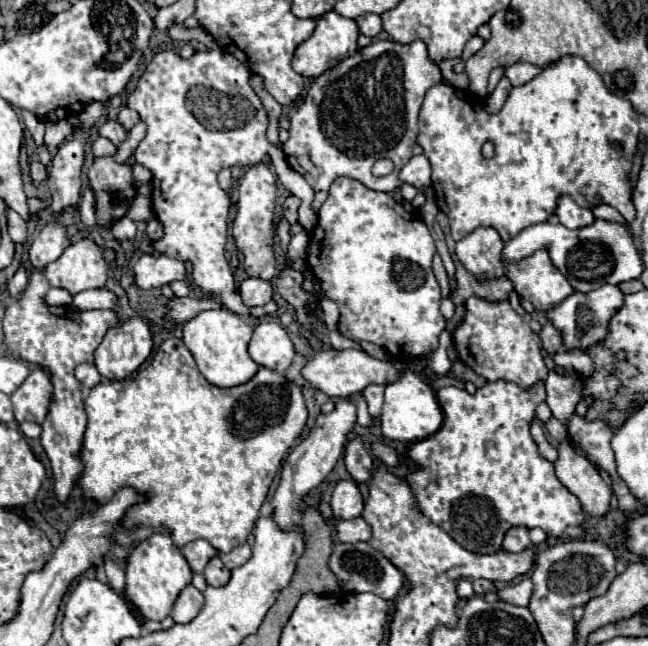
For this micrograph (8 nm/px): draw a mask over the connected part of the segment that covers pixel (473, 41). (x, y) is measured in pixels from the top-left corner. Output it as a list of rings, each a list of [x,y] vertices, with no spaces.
[[[472,36],[472,38],[470,38],[470,42],[468,42],[468,44],[466,44],[466,48],[464,48],[464,54],[462,54],[462,64],[464,64],[470,56],[474,56],[474,54],[476,54],[482,46],[484,46],[484,40],[482,40],[480,36]]]

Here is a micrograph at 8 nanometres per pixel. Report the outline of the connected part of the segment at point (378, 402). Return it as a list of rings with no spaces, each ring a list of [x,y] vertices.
[[[370,386],[362,392],[362,396],[368,402],[368,410],[370,410],[372,418],[380,418],[380,408],[384,402],[384,388],[382,386]]]

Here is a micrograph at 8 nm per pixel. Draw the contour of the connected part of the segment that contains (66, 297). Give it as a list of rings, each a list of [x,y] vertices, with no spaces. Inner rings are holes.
[[[50,288],[48,294],[44,296],[46,304],[50,306],[68,306],[72,302],[72,296],[66,292],[66,290],[60,290],[60,288]]]

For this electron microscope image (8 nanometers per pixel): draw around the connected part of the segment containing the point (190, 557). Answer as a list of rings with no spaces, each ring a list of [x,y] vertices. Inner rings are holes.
[[[194,540],[194,542],[188,542],[188,544],[182,548],[182,554],[184,554],[184,558],[188,560],[192,572],[202,572],[204,566],[206,566],[214,556],[218,556],[218,550],[216,550],[208,540]]]

